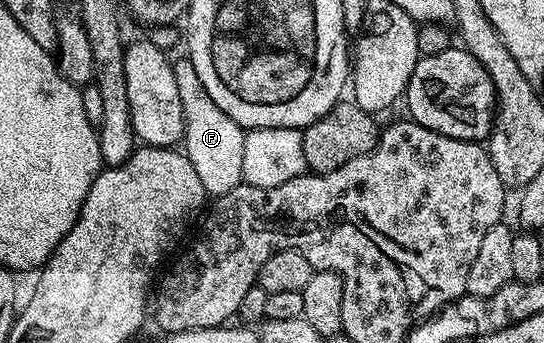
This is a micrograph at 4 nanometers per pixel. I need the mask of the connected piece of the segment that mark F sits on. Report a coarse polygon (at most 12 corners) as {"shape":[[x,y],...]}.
{"shape":[[175,62],[182,151],[209,198],[243,182],[243,129]]}

